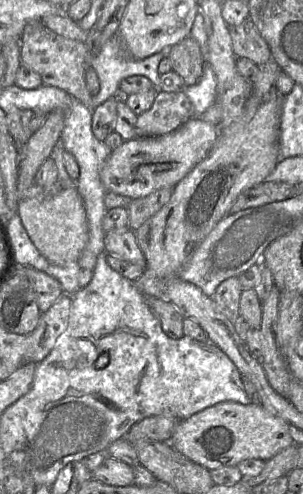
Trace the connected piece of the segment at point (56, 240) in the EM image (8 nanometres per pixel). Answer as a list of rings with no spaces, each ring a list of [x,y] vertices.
[[[76,186],[62,189],[53,197],[43,200],[21,199],[16,214],[32,243],[50,264],[63,267],[72,262],[78,263],[89,232],[84,202]]]

